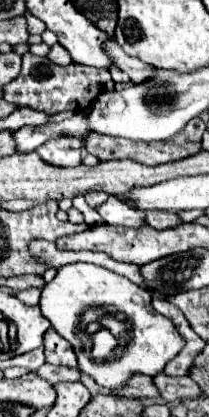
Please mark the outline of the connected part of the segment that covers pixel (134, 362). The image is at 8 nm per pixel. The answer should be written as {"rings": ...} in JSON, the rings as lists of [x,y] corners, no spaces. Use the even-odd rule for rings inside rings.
{"rings":[[[74,262],[74,264],[66,264],[66,266],[58,268],[54,280],[42,288],[40,308],[42,308],[42,314],[50,320],[52,328],[72,344],[72,348],[78,356],[78,368],[82,372],[90,374],[104,388],[122,386],[128,380],[128,376],[132,376],[134,372],[142,372],[148,376],[162,372],[166,362],[172,360],[184,344],[184,340],[182,340],[182,336],[178,336],[172,320],[158,314],[152,308],[148,290],[140,288],[138,284],[130,282],[128,278],[122,278],[120,274],[110,272],[102,266]],[[108,312],[126,316],[126,320],[132,324],[132,330],[128,332],[130,338],[128,338],[128,344],[124,346],[124,352],[120,358],[96,362],[90,358],[90,346],[86,342],[88,340],[86,338],[88,322],[96,322],[96,318],[100,318],[102,314],[108,314]]]}

